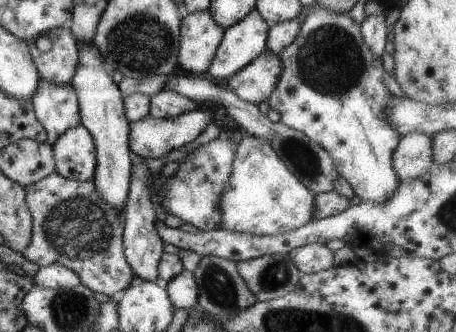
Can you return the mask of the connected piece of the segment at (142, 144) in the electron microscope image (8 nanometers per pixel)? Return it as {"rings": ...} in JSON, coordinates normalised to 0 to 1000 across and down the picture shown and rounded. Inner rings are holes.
{"rings":[[[441,328],[399,340],[379,358],[342,358],[320,346],[316,358],[283,370],[285,401],[281,407],[283,455],[292,473],[316,473],[318,479],[342,479],[386,452],[399,437],[421,428],[461,367],[461,349]]]}

